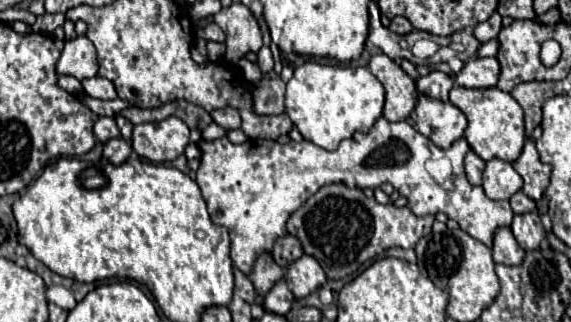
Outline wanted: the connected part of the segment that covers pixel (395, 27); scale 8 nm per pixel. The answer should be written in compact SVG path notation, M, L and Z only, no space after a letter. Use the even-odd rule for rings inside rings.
M396 16L396 18L392 18L392 22L390 22L390 30L396 32L396 34L400 34L400 36L404 36L404 34L412 32L414 26L410 24L408 18L404 18L404 16Z

